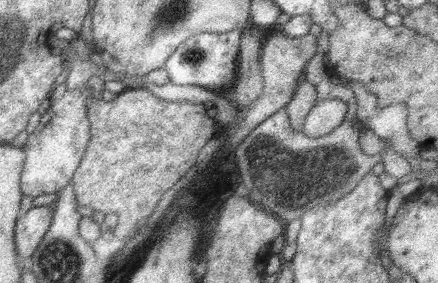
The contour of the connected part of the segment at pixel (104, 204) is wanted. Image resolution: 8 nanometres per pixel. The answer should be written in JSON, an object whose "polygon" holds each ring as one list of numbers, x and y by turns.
{"polygon":[[127,88,115,100,91,100,87,104,87,118,89,118,89,144,81,164,71,178,71,186,75,188,75,198,79,206,89,206,103,214,115,214,117,226,109,232,111,238,125,240,131,236,135,226,145,222,153,208,157,206,159,198,173,186,177,180,187,172,189,166,195,166,197,152,211,140,215,126,213,118,205,114,207,110,203,104,189,104,189,102,167,102,153,96,149,90,141,88]]}

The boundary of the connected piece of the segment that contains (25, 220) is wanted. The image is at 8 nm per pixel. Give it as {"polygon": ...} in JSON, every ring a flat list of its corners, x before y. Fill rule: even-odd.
{"polygon":[[33,206,17,218,15,224,15,252,19,258,31,258,43,240,53,220,53,206]]}

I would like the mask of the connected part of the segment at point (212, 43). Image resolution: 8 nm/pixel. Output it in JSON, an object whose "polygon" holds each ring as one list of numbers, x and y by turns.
{"polygon":[[231,30,227,34,195,34,167,58,165,70,171,84,177,86,203,86,205,90,225,94,229,88,235,86,239,78,239,66,235,66,241,48,241,34,243,30]]}

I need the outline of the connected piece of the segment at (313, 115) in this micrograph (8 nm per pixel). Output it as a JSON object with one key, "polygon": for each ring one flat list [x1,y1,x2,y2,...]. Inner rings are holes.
{"polygon":[[329,98,329,100,315,102,313,110,307,116,305,136,313,138,313,140,319,140,321,136,327,136,339,124,343,124,345,116,347,116,347,104,339,98]]}

